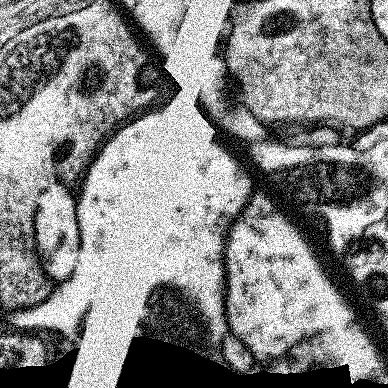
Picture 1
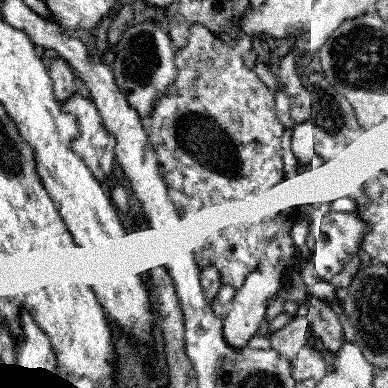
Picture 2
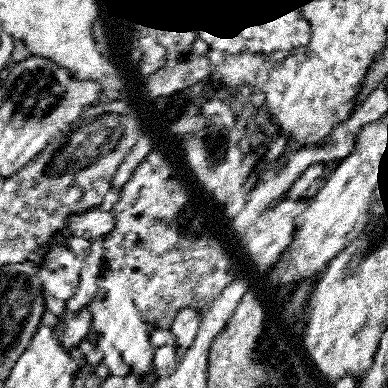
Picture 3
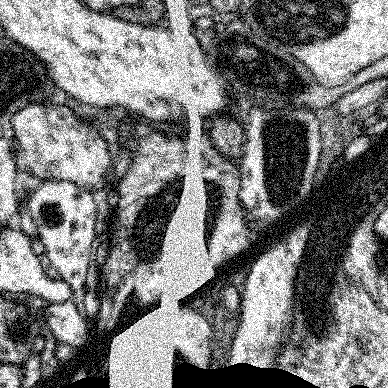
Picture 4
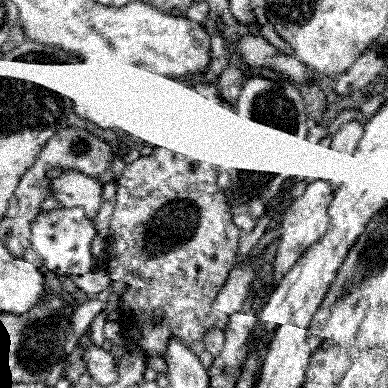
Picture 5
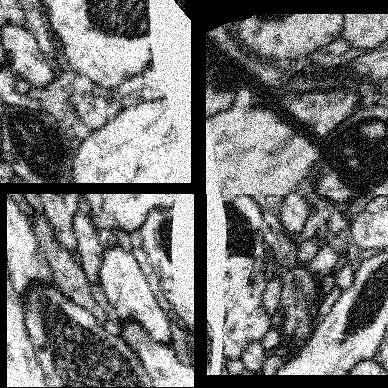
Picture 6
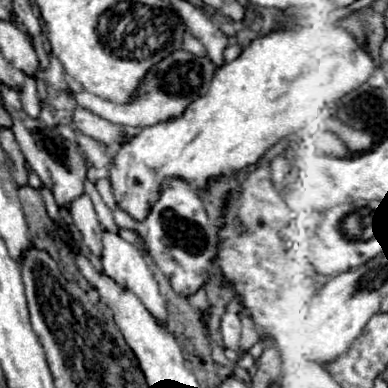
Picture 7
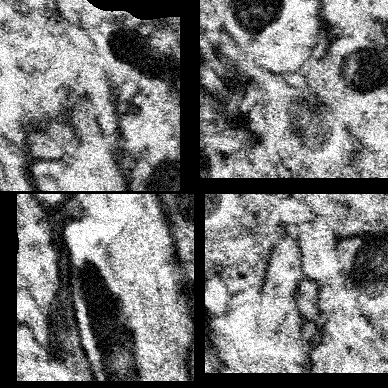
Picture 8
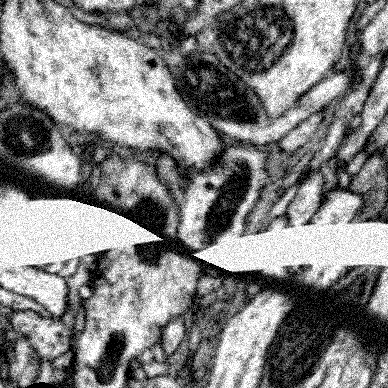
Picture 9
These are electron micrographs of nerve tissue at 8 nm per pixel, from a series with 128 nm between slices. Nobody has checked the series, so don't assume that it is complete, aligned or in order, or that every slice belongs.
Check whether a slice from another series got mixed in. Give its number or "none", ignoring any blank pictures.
1

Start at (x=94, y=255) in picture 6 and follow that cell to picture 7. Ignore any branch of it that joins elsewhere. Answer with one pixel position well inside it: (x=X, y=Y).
(x=81, y=210)

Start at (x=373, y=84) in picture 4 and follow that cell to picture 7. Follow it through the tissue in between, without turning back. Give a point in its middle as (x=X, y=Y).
(x=103, y=131)

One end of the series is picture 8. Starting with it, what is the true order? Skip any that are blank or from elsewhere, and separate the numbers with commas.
8, 3, 2, 5, 4, 9, 7, 6

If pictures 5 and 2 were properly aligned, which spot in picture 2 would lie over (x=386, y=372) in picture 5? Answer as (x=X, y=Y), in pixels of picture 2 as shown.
(x=38, y=318)

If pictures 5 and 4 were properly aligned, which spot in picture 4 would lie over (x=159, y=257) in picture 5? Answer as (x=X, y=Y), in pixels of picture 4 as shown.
(x=157, y=234)

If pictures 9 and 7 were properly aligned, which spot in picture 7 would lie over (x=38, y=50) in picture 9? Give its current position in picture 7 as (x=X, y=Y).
(x=339, y=63)

